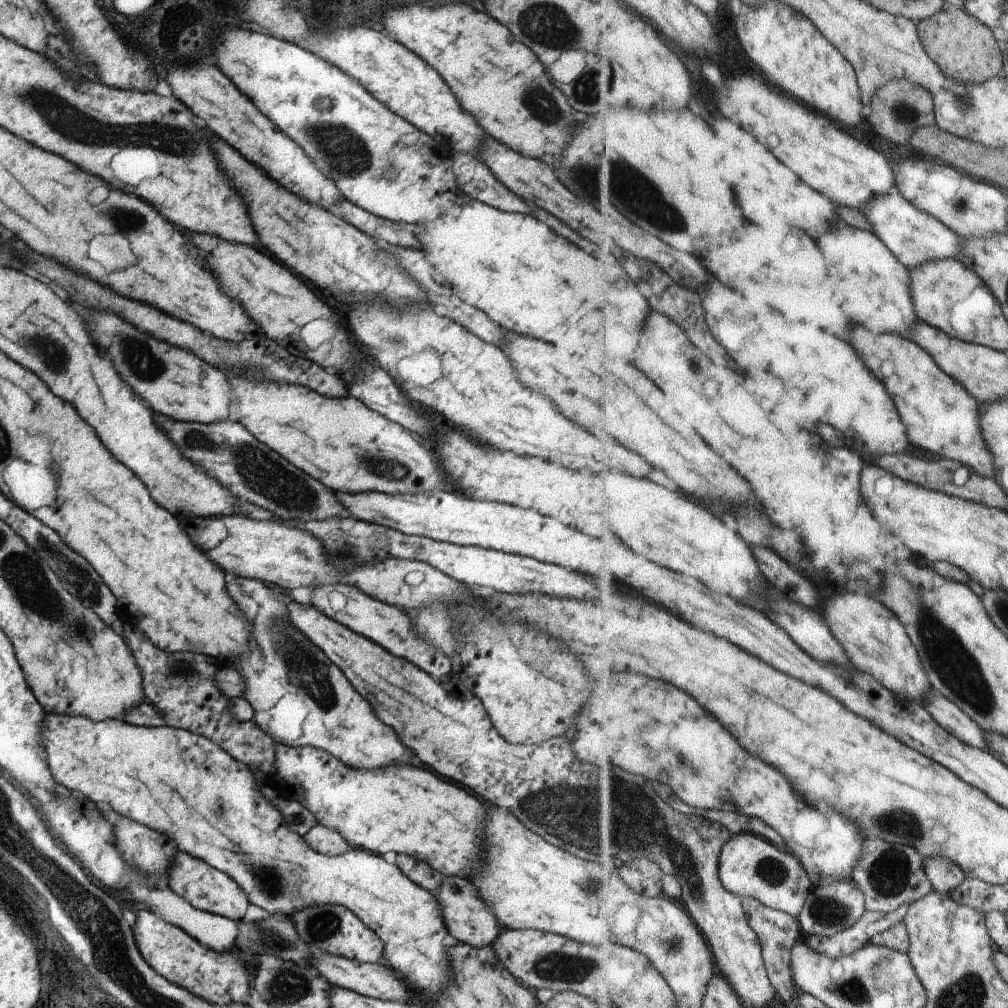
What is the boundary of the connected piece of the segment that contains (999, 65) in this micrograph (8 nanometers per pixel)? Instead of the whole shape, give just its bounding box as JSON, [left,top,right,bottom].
[918,6,1005,82]

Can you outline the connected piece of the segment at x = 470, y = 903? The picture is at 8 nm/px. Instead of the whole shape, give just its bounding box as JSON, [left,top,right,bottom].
[431,876,502,948]

